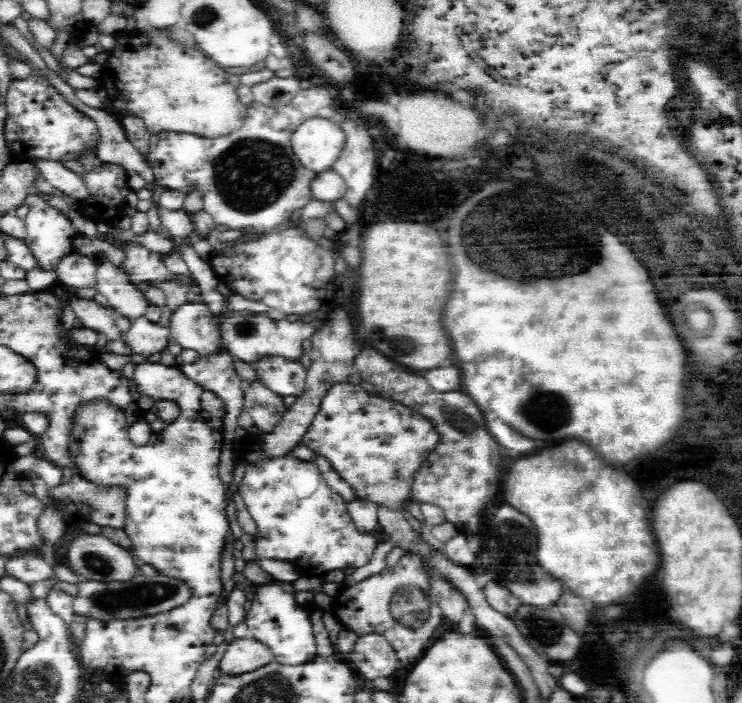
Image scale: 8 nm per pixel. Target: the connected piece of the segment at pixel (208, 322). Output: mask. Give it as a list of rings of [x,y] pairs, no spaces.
[[[204,302],[178,306],[170,314],[168,332],[170,340],[182,346],[182,350],[196,350],[200,356],[214,354],[222,348],[220,326],[216,326],[216,318]]]

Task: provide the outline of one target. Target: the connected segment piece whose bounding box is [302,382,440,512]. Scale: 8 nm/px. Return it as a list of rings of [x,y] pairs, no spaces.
[[[342,382],[334,384],[322,398],[322,408],[304,434],[302,444],[312,448],[314,454],[328,458],[360,500],[400,512],[398,508],[412,502],[414,472],[436,450],[438,440],[440,434],[424,416],[400,406],[400,402],[366,394],[360,386]]]

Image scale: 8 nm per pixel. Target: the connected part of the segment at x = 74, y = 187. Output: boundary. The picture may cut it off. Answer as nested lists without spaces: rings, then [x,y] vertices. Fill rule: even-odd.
[[[32,160],[32,164],[40,170],[42,178],[52,184],[54,190],[60,190],[62,194],[74,198],[74,200],[88,200],[90,192],[84,182],[84,176],[68,170],[60,162],[50,162],[50,160]]]

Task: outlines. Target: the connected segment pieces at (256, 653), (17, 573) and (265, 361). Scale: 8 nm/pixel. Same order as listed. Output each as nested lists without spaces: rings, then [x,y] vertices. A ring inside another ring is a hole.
[[[246,636],[246,638],[236,638],[228,646],[220,662],[220,670],[222,670],[222,676],[224,674],[240,676],[246,672],[254,672],[262,666],[268,666],[272,662],[274,662],[274,654],[270,652],[270,648],[258,642],[254,636]]]
[[[18,554],[6,558],[6,572],[24,584],[44,582],[46,578],[54,576],[52,566],[38,554]]]
[[[264,356],[258,362],[256,378],[270,388],[276,396],[294,396],[300,398],[306,388],[308,370],[302,368],[300,362],[288,360],[284,356]]]

